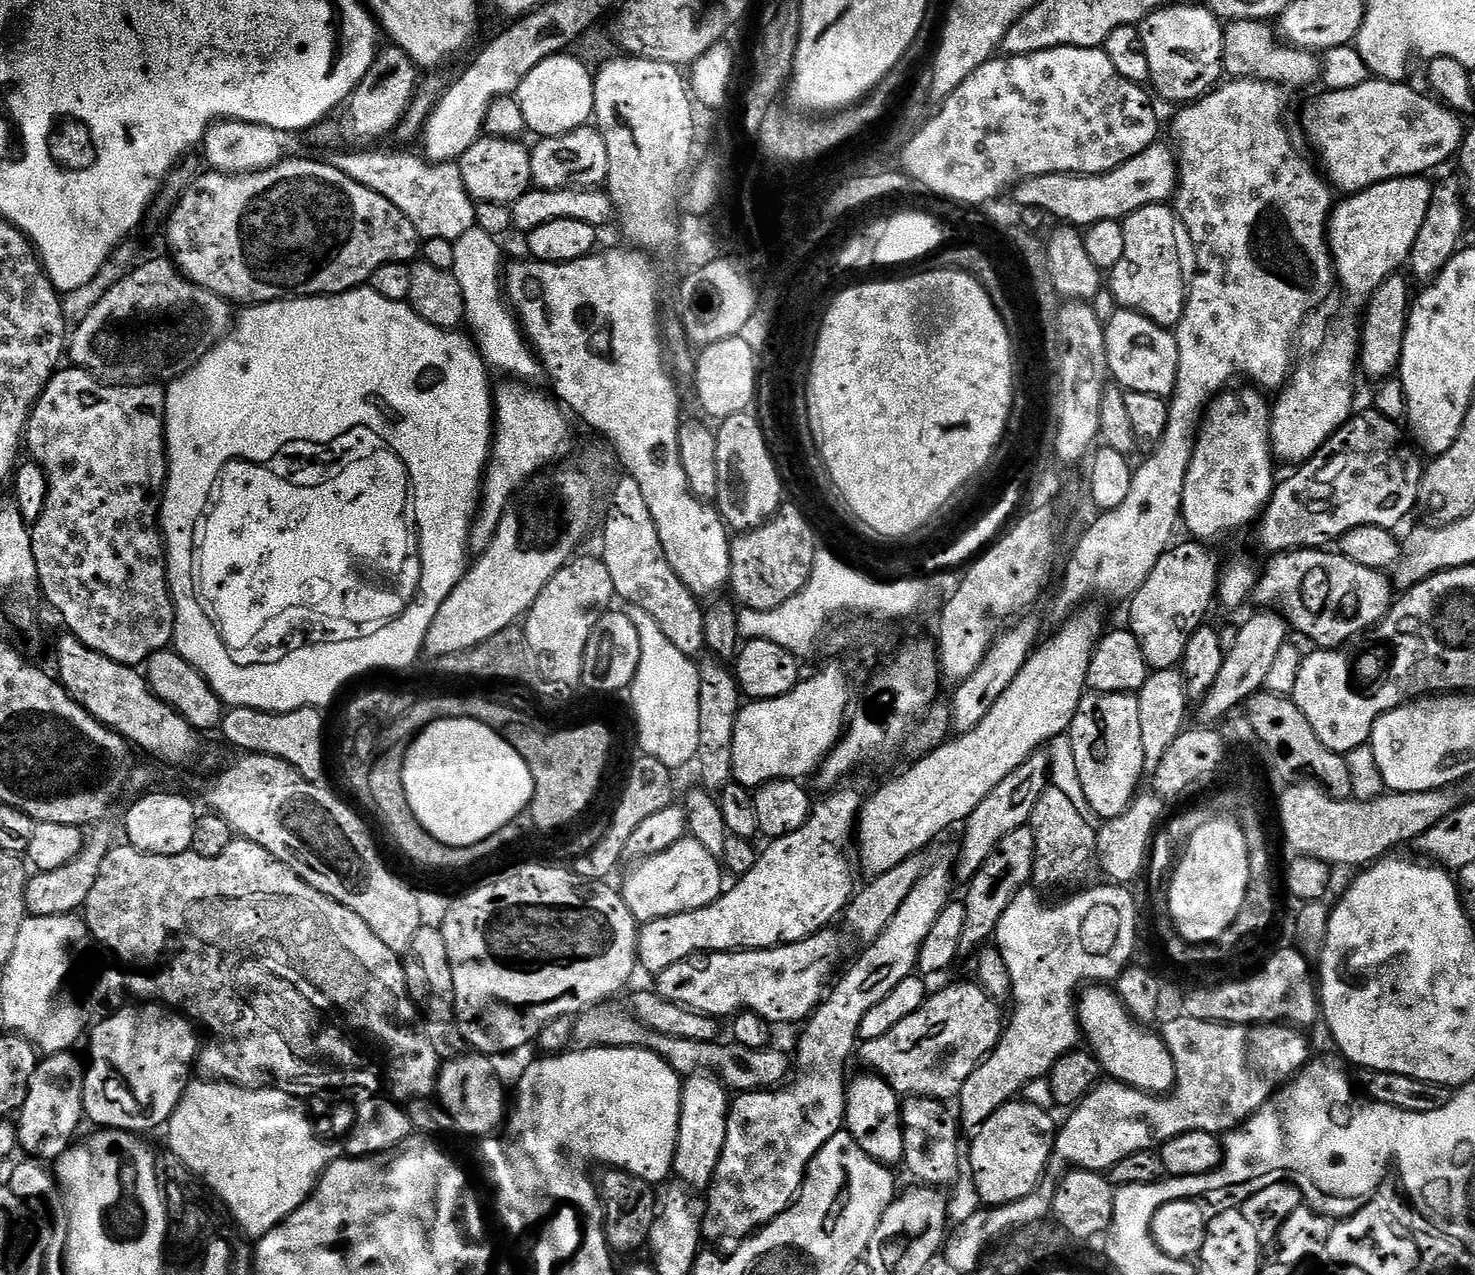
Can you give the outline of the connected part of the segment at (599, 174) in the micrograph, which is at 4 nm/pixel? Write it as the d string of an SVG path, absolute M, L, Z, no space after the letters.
M585 126L570 134L546 136L531 145L530 170L532 182L537 189L545 188L553 192L555 188L573 186L600 186L608 179L610 161L606 159L606 142L599 128Z

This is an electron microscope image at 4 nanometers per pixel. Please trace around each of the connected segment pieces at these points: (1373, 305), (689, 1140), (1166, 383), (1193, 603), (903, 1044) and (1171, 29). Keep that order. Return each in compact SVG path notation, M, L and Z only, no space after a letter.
M1401 273L1390 275L1384 279L1368 300L1364 312L1364 328L1360 333L1360 354L1358 368L1368 380L1379 382L1397 375L1400 359L1402 358L1402 346L1406 338L1406 326L1408 325L1408 309L1412 300L1412 290Z
M697 1074L683 1081L680 1090L680 1129L672 1171L675 1179L689 1189L707 1190L712 1185L722 1150L726 1146L729 1103L729 1089L711 1074Z
M1120 308L1104 324L1104 337L1108 371L1119 387L1138 394L1171 397L1178 378L1178 342L1175 331L1163 328L1140 312Z
M1191 543L1169 547L1127 605L1127 627L1138 638L1138 646L1142 646L1142 654L1152 670L1176 668L1183 661L1186 642L1205 623L1204 615L1211 610L1212 600L1214 604L1218 594L1221 565L1216 565L1216 556L1208 549L1211 547Z
M978 983L952 984L941 992L933 991L921 1008L914 1010L910 1018L902 1018L894 1030L886 1030L882 1038L863 1041L859 1045L858 1056L864 1059L864 1064L868 1067L865 1069L881 1076L897 1094L933 1096L935 1100L948 1102L951 1101L951 1096L952 1099L959 1097L966 1078L970 1078L980 1061L999 1042L1002 1031L1000 1010L1001 1005L993 1001Z
M1170 2L1164 8L1159 8L1151 12L1147 18L1138 26L1142 34L1142 46L1146 46L1146 58L1150 61L1150 74L1148 75L1151 87L1156 87L1156 92L1164 100L1169 100L1175 106L1187 106L1200 99L1201 96L1208 95L1213 88L1221 83L1222 77L1225 75L1224 71L1224 42L1226 39L1226 28L1219 17L1215 16L1209 8L1204 7L1203 3L1196 2L1196 4L1176 4Z

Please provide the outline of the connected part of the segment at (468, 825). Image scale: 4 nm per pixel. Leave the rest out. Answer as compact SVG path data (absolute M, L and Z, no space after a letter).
M453 718L435 720L421 732L415 733L412 745L407 745L404 757L404 785L410 810L414 810L418 823L438 842L455 848L481 844L490 834L502 830L528 811L536 787L530 766L514 750L514 746L499 736L490 726L477 720Z

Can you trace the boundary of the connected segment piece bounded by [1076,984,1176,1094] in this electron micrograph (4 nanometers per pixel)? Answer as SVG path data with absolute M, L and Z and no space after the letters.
M1088 984L1076 1001L1076 1019L1080 1021L1083 1039L1100 1063L1101 1069L1113 1081L1140 1092L1168 1094L1175 1084L1174 1058L1165 1048L1164 1041L1139 1020L1134 1020L1126 1006L1111 987L1104 984Z

